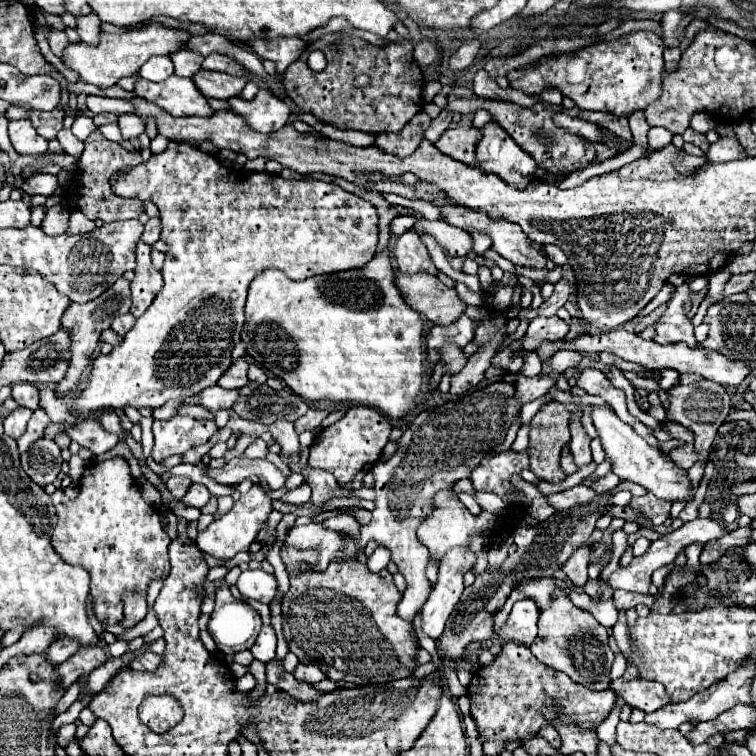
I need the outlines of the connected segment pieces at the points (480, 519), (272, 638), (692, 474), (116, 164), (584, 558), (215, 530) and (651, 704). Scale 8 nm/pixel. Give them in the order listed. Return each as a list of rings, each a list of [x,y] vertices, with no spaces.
[[[448,490],[448,492],[440,492],[434,498],[434,512],[420,524],[418,540],[428,548],[432,560],[440,562],[442,556],[446,556],[446,552],[452,548],[470,550],[472,534],[492,534],[494,526],[498,524],[500,524],[500,518],[496,514],[490,514],[490,512],[482,512],[480,516],[470,514],[468,508],[458,498],[454,498],[452,490]]]
[[[262,626],[254,646],[250,648],[250,652],[254,654],[256,660],[260,662],[272,662],[276,658],[276,634],[272,630],[272,626]]]
[[[696,462],[689,470],[687,470],[688,476],[691,481],[690,495],[692,499],[694,498],[699,483],[704,475],[704,470],[707,463],[708,462],[706,462],[706,464],[702,464],[700,462]]]
[[[96,128],[86,140],[84,140],[84,154],[78,162],[78,188],[84,188],[84,198],[66,198],[70,208],[80,208],[90,220],[96,220],[98,216],[104,222],[114,222],[114,220],[128,220],[128,218],[138,218],[142,214],[142,200],[138,198],[122,198],[114,194],[110,188],[110,176],[122,168],[122,166],[132,166],[140,164],[140,152],[128,152],[122,148],[118,142],[110,142],[104,138],[104,134]]]
[[[578,548],[578,552],[574,552],[574,556],[570,556],[570,560],[562,566],[562,570],[566,572],[566,576],[578,584],[584,586],[588,582],[588,564],[590,564],[590,548]]]
[[[254,484],[248,494],[242,494],[242,496],[234,502],[234,506],[232,506],[232,510],[230,510],[228,514],[216,518],[216,520],[202,532],[202,536],[196,538],[196,546],[198,546],[202,552],[206,552],[206,554],[210,554],[210,556],[214,556],[214,558],[230,560],[230,558],[234,558],[238,552],[250,548],[250,544],[254,542],[254,538],[256,538],[256,534],[258,534],[262,522],[268,518],[270,512],[272,512],[270,496],[264,494],[264,490],[262,490],[258,484]]]
[[[616,678],[612,680],[612,690],[624,698],[626,704],[632,704],[634,708],[640,708],[644,712],[652,712],[662,708],[664,704],[668,704],[668,696],[664,692],[664,686],[646,678],[634,678],[634,680],[626,680],[626,678]]]

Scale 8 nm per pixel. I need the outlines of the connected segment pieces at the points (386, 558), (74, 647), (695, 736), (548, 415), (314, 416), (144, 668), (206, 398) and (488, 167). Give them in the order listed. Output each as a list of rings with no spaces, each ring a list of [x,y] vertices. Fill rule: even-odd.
[[[378,546],[378,548],[374,550],[374,554],[368,558],[368,568],[370,568],[372,572],[380,572],[380,570],[384,570],[384,568],[388,566],[388,562],[390,562],[390,552],[388,552],[386,548]]]
[[[64,638],[64,640],[56,640],[56,642],[52,642],[52,644],[44,650],[44,656],[46,656],[48,662],[52,662],[52,664],[60,664],[60,662],[64,662],[68,656],[72,656],[72,654],[78,652],[78,650],[80,650],[78,642]]]
[[[716,720],[696,724],[696,726],[694,726],[694,730],[692,730],[692,732],[690,732],[686,738],[688,738],[692,744],[702,744],[702,742],[706,742],[710,736],[714,736],[714,734],[718,734]]]
[[[550,402],[548,406],[540,408],[530,422],[530,470],[540,480],[546,480],[552,484],[562,484],[566,480],[566,472],[560,466],[560,450],[570,440],[570,432],[568,432],[570,418],[572,418],[572,412],[566,404]]]
[[[308,410],[304,416],[295,421],[297,434],[299,435],[304,431],[318,428],[318,426],[320,426],[320,422],[322,422],[326,416],[328,416],[328,412],[324,412],[324,410]]]
[[[146,652],[146,654],[142,654],[140,658],[136,658],[136,660],[130,664],[130,668],[132,668],[132,670],[140,670],[140,672],[152,672],[152,670],[156,670],[160,664],[162,664],[162,654]]]
[[[210,386],[210,388],[204,388],[200,394],[196,394],[194,398],[198,398],[198,406],[210,410],[210,412],[218,412],[222,408],[230,408],[234,402],[236,402],[236,396],[238,392],[234,390],[224,390],[220,386]]]
[[[488,122],[480,128],[480,142],[476,146],[476,160],[482,172],[494,172],[516,188],[526,188],[534,182],[534,160],[528,152],[522,152],[510,134],[500,124]]]

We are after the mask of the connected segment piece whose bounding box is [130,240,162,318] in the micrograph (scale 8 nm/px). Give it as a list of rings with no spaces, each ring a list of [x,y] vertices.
[[[138,242],[136,244],[136,270],[134,270],[134,280],[130,284],[130,290],[132,290],[132,308],[130,312],[138,318],[142,316],[148,306],[152,304],[152,300],[156,298],[156,294],[160,292],[162,288],[162,274],[152,266],[152,260],[150,260],[150,246],[146,242]]]

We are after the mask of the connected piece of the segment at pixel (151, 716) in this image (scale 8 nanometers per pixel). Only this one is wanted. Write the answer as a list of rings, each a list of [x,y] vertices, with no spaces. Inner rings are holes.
[[[150,696],[140,704],[139,718],[155,733],[163,733],[182,720],[182,708],[172,696]]]

